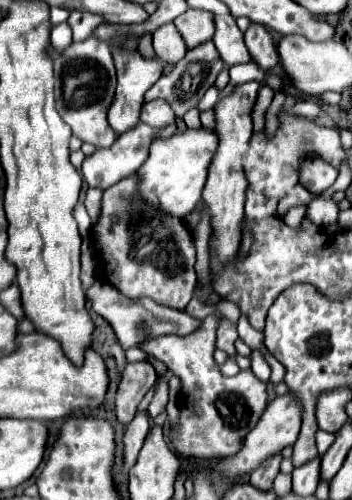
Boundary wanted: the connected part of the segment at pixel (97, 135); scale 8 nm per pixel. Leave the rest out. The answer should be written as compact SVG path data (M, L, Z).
M98 38L72 42L68 48L62 50L62 54L58 54L58 58L54 58L54 78L56 110L60 118L72 128L72 134L82 142L94 144L96 148L110 148L118 138L116 130L112 130L106 120L116 88L116 72L112 64L110 44Z

